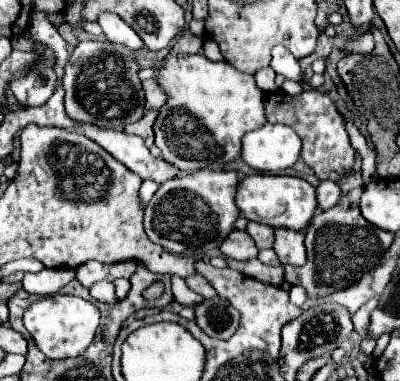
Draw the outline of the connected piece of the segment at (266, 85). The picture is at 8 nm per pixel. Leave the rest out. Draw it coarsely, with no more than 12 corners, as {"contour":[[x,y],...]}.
{"contour":[[270,67],[254,75],[256,87],[264,93],[278,91]]}

